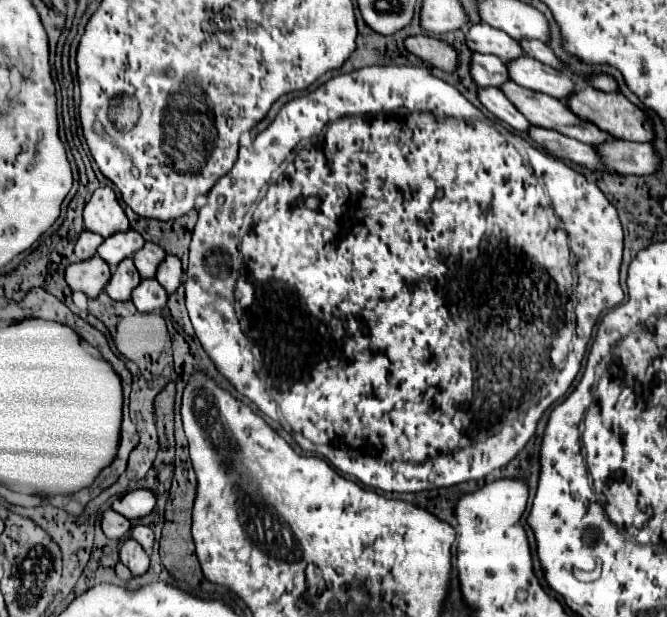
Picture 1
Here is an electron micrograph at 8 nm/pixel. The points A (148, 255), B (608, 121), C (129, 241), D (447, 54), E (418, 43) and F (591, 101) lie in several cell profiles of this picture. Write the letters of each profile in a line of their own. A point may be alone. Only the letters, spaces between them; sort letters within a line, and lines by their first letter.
A
B F
C
D E

